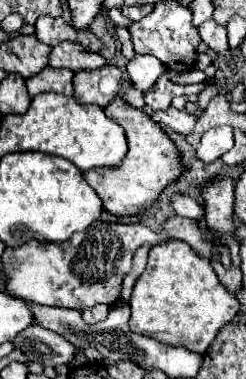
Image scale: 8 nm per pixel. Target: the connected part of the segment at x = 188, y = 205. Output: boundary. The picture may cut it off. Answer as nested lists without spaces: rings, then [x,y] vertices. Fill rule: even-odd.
[[[174,194],[170,198],[170,206],[180,216],[186,216],[186,218],[192,218],[192,220],[202,220],[204,218],[204,208],[198,202],[194,202],[190,196]]]

